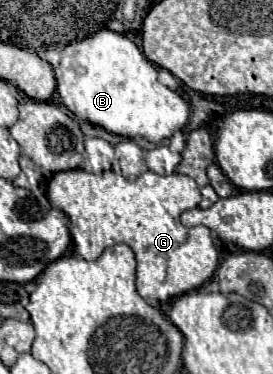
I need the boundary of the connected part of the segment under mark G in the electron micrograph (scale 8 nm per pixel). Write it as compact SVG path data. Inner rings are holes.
M194 130L182 150L182 160L176 166L176 172L180 174L160 176L148 170L136 180L126 180L122 174L114 174L112 170L100 176L86 170L66 170L58 172L50 180L48 200L70 218L75 251L84 260L96 260L108 246L120 242L128 244L138 262L138 294L146 302L164 308L174 296L196 290L208 282L219 266L219 253L210 230L204 226L192 228L192 244L188 244L188 228L180 224L180 214L202 202L200 188L210 184L206 176L210 164L214 164L212 138L206 130Z

